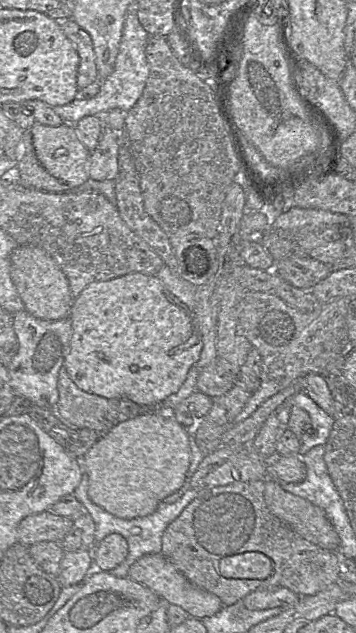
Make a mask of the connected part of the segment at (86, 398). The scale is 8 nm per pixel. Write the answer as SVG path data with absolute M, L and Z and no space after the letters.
M62 366L58 374L58 401L51 408L52 413L65 425L82 429L88 428L96 431L100 435L106 434L114 426L142 415L152 412L158 406L142 407L127 398L107 399L92 393L87 393L79 389L70 379L66 368Z

